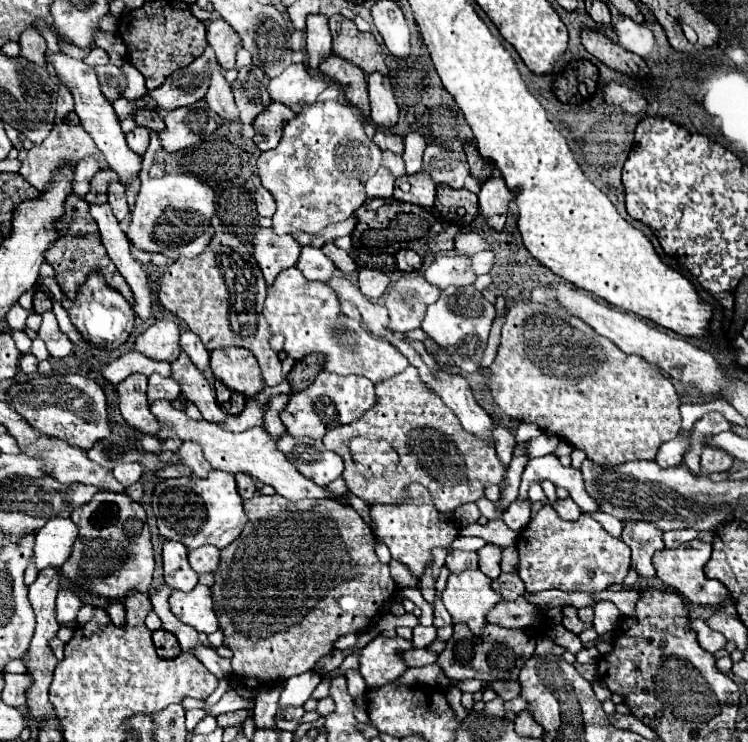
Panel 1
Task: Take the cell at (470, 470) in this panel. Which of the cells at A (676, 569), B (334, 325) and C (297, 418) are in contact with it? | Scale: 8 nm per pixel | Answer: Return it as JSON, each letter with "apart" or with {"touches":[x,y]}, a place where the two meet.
{"A":"apart","B":{"touches":[393,375]},"C":{"touches":[359,417]}}

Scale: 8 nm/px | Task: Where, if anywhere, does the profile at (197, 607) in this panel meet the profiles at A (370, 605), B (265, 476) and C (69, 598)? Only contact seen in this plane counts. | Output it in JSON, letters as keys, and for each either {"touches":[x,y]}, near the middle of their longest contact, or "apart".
{"A":{"touches":[213,608]},"B":"apart","C":"apart"}

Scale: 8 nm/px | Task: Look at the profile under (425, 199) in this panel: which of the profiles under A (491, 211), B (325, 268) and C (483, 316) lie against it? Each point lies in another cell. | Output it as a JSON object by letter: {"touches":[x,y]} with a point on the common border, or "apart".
{"A":"apart","B":"apart","C":"apart"}

